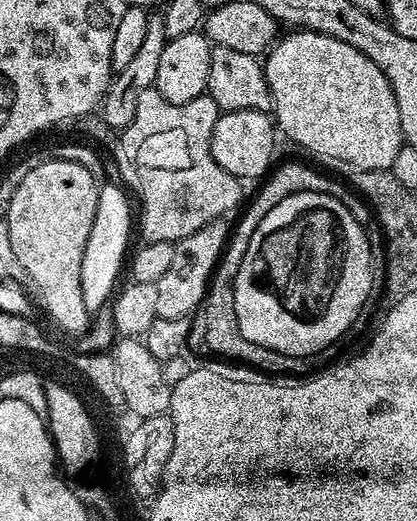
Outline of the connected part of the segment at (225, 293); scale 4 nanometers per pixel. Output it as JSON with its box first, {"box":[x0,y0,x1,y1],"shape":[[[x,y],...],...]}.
{"box":[191,161,375,363],"shape":[[[285,161],[281,166],[279,165],[260,182],[261,190],[250,199],[249,206],[247,206],[247,201],[244,208],[240,210],[241,218],[238,219],[237,226],[235,224],[232,226],[225,243],[225,249],[221,252],[220,259],[217,260],[217,266],[213,268],[213,278],[209,281],[207,291],[203,295],[196,313],[192,314],[191,321],[195,326],[195,345],[197,341],[197,353],[201,357],[217,359],[217,349],[227,349],[229,353],[224,360],[231,363],[231,353],[241,353],[241,349],[235,345],[237,343],[235,335],[227,335],[227,341],[221,341],[219,339],[221,335],[215,335],[215,313],[219,311],[219,315],[225,321],[231,321],[231,279],[237,279],[239,275],[239,263],[243,263],[243,255],[247,255],[247,243],[251,243],[253,240],[255,227],[260,225],[263,215],[267,215],[267,211],[271,211],[271,207],[275,207],[275,203],[283,203],[283,199],[287,199],[287,195],[292,193],[326,193],[339,199],[339,203],[343,203],[343,207],[347,207],[347,211],[351,211],[355,223],[359,223],[362,227],[374,224],[375,218],[373,210],[369,208],[369,202],[360,193],[350,188],[346,182],[345,186],[343,182],[336,181],[335,178],[328,177],[327,174],[320,173],[319,170],[312,169],[311,166],[304,165],[301,161]]]}

